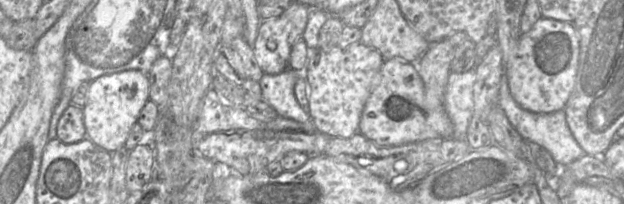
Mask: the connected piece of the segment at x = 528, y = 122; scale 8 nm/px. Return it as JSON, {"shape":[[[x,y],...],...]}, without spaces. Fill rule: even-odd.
{"shape":[[[503,74],[499,90],[499,106],[503,109],[509,122],[526,141],[533,141],[545,148],[559,166],[565,166],[582,157],[585,152],[575,140],[566,121],[564,110],[551,113],[535,113],[523,109],[512,97],[508,81]]]}

